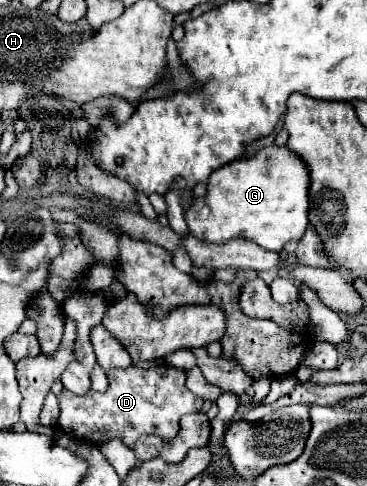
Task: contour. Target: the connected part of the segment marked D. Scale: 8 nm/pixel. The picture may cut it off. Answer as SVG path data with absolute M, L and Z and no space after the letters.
M160 364L160 366L154 366L150 370L136 368L136 366L128 366L124 370L112 370L108 374L108 380L110 380L110 386L102 394L90 390L86 396L76 396L76 394L64 390L64 394L60 396L60 418L58 418L58 424L60 424L60 428L64 432L68 432L68 434L74 432L74 436L86 438L86 440L90 440L94 444L102 444L106 440L120 438L128 448L132 448L140 436L148 436L148 434L160 436L162 440L172 440L180 430L180 426L178 426L180 418L184 414L200 412L202 402L204 402L202 398L194 396L184 386L186 372L180 370L180 368L168 366L168 364Z

